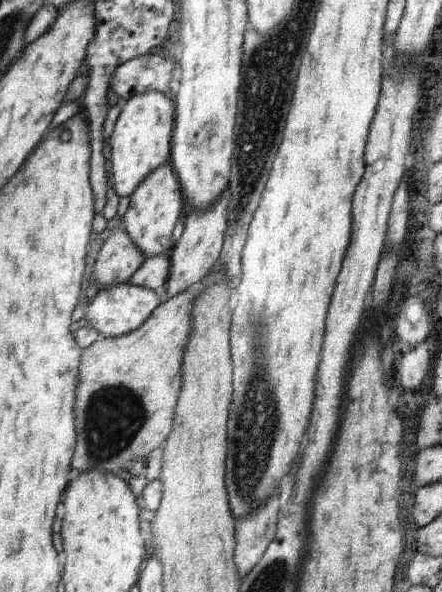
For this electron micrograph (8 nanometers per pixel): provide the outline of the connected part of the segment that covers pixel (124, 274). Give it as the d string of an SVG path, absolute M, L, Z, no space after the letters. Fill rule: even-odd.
M114 230L104 241L94 262L93 283L98 291L125 283L145 261L145 255L131 241L127 231Z

